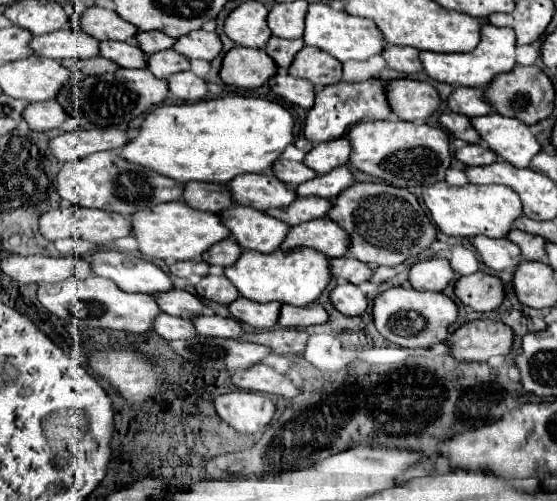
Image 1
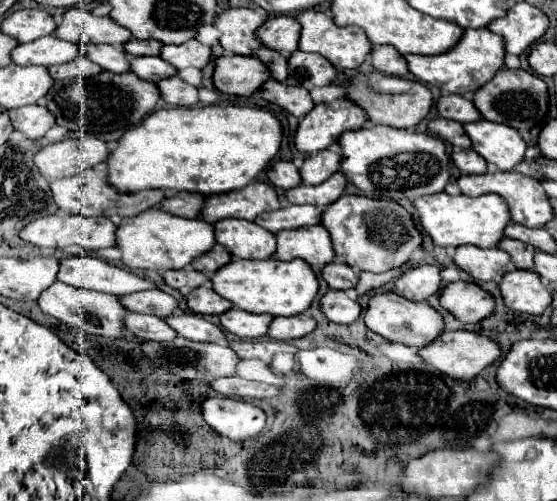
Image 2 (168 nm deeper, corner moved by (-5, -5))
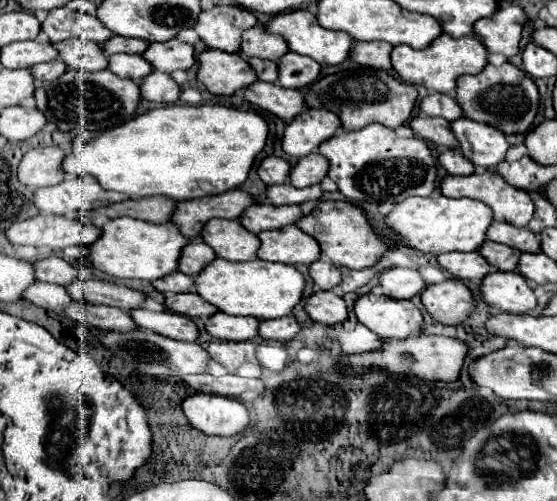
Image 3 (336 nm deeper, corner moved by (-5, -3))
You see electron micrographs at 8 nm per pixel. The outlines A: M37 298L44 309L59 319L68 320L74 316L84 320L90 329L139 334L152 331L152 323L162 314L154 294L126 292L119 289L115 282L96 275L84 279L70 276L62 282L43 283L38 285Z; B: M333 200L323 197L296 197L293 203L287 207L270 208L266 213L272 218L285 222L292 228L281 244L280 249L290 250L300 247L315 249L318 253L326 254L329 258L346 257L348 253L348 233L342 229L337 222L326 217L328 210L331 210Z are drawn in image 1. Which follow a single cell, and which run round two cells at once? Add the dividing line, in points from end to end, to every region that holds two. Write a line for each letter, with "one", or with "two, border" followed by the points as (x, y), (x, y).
A: one
B: two, border (325, 217), (315, 217), (292, 227)

